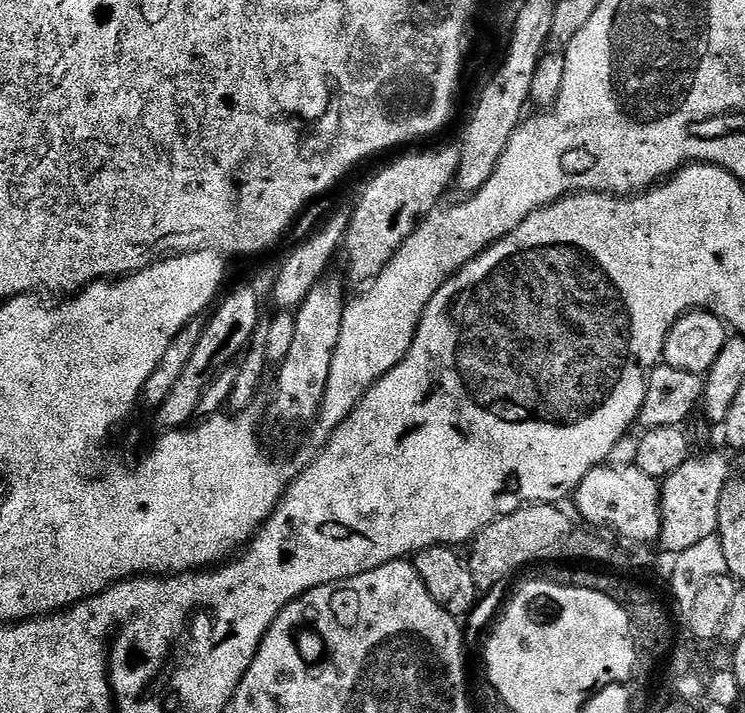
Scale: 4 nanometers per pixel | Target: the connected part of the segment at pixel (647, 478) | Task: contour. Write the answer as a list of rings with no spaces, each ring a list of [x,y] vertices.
[[[601,466],[592,468],[576,488],[574,501],[585,525],[593,529],[609,528],[622,534],[622,538],[634,538],[647,544],[660,536],[660,489],[661,481],[650,474],[642,474],[634,466]]]

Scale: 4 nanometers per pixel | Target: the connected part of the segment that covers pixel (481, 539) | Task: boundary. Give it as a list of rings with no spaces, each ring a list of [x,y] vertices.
[[[523,504],[510,514],[499,516],[473,536],[466,548],[466,563],[477,590],[496,588],[527,564],[536,566],[558,557],[558,550],[574,530],[571,518],[560,508],[563,507],[556,504]]]

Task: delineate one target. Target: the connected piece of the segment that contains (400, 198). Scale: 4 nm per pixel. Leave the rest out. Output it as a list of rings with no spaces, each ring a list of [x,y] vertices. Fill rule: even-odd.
[[[455,143],[429,152],[408,152],[365,186],[356,208],[351,209],[352,221],[342,245],[342,256],[348,259],[349,281],[370,282],[388,265],[417,224],[439,205],[436,203],[443,198],[444,191],[453,187],[459,165],[460,150]]]

